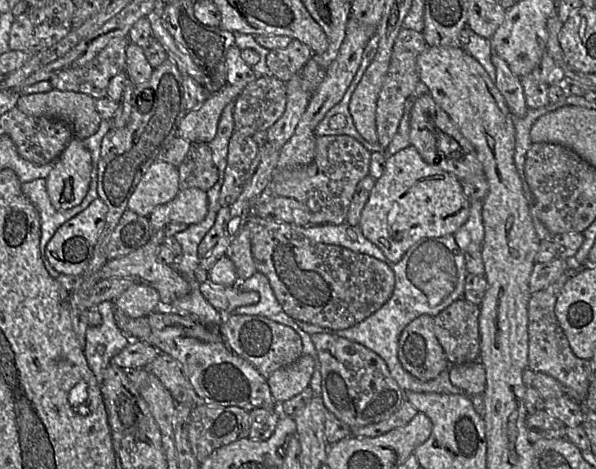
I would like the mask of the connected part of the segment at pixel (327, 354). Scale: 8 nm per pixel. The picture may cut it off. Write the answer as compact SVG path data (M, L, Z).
M328 333L312 336L322 378L322 398L326 410L352 427L386 420L396 413L406 399L406 392L392 377L386 362L367 347Z

